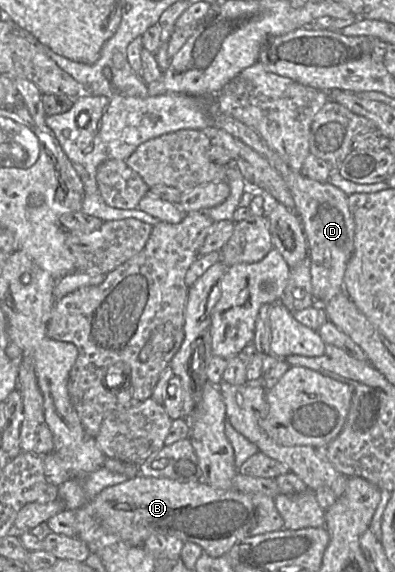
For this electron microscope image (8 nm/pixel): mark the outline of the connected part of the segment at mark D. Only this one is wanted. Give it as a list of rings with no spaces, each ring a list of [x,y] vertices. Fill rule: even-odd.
[[[219,112],[215,117],[215,126],[265,157],[284,179],[295,202],[294,212],[301,221],[308,242],[313,305],[328,302],[343,291],[344,274],[354,251],[355,222],[349,210],[348,195],[329,181],[318,182],[291,169],[258,132],[242,122]]]

